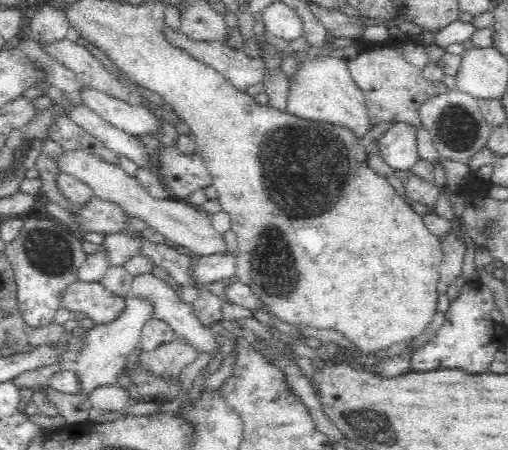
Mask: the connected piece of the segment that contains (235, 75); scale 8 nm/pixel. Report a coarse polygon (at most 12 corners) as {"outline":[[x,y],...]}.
{"outline":[[161,19],[165,42],[246,91],[263,81],[260,58],[221,40],[197,40]]}

